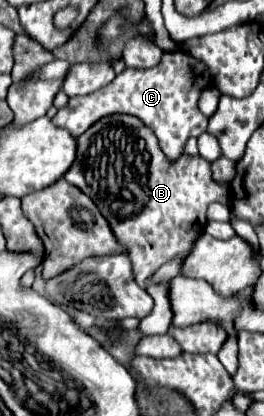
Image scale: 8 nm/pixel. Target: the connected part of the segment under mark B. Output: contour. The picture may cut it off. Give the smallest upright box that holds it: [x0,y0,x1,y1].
[65,114,231,288]

